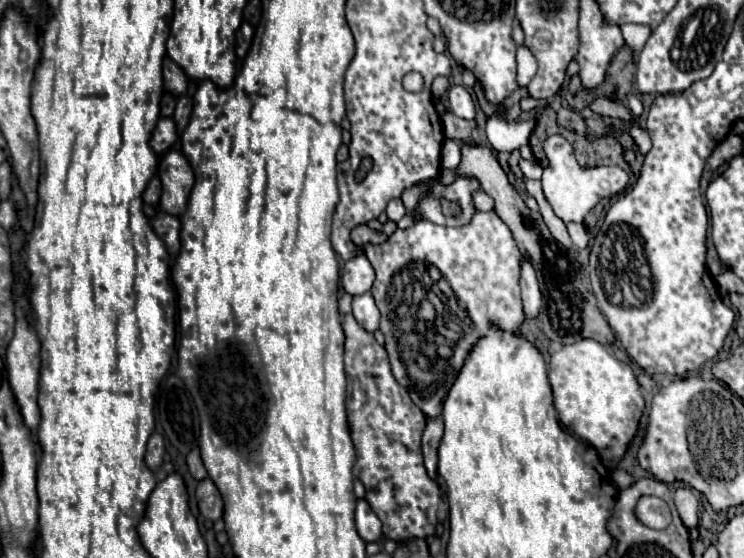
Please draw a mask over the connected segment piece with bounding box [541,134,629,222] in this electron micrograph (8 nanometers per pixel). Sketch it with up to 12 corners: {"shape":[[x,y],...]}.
{"shape":[[543,142],[543,194],[571,222],[623,192],[619,166],[581,168],[571,144]]}

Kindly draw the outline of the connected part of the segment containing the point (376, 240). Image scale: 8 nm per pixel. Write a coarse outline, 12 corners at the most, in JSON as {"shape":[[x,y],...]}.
{"shape":[[369,226],[351,230],[355,244],[383,244],[387,236]]}

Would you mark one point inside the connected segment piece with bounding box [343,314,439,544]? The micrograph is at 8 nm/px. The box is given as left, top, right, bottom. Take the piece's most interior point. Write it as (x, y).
(386, 427)

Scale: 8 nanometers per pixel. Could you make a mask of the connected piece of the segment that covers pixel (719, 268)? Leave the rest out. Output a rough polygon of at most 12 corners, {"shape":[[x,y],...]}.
{"shape":[[707,238],[707,268],[713,276],[725,270],[714,244]]}

